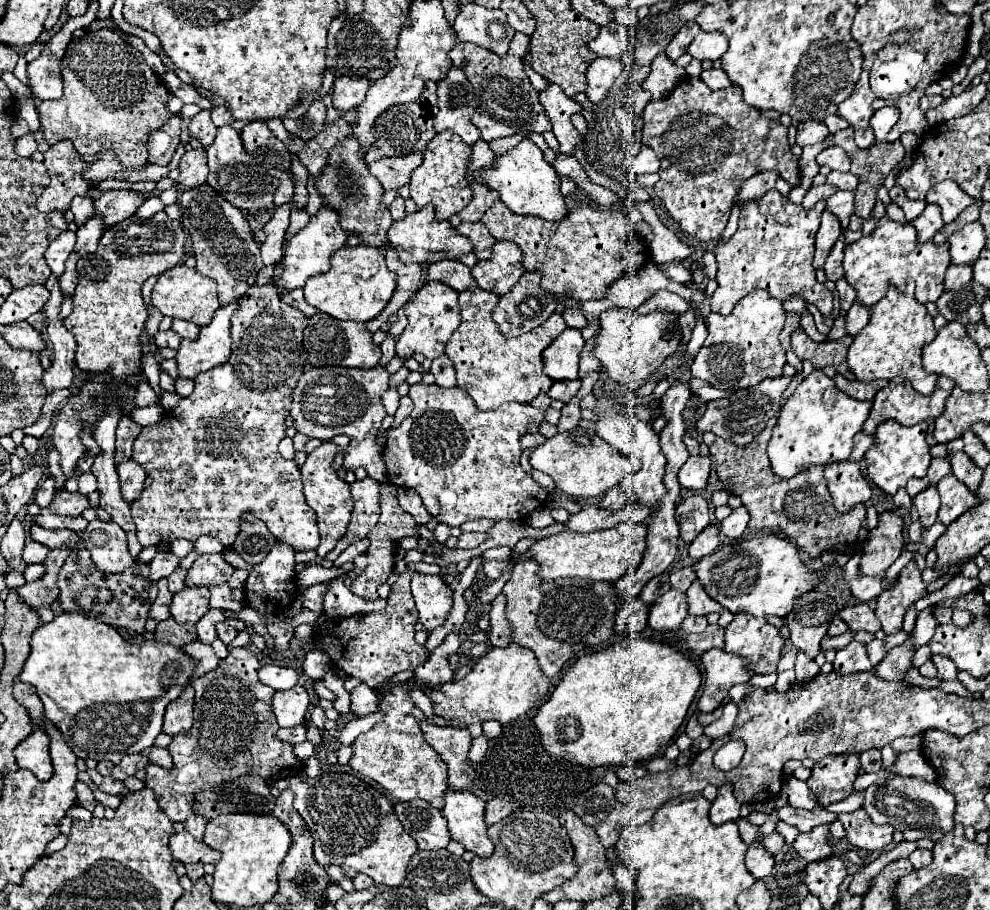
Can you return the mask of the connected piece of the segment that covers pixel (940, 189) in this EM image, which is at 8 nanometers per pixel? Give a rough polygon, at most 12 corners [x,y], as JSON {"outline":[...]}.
{"outline":[[942,181],[926,193],[946,223],[974,203],[956,181]]}

